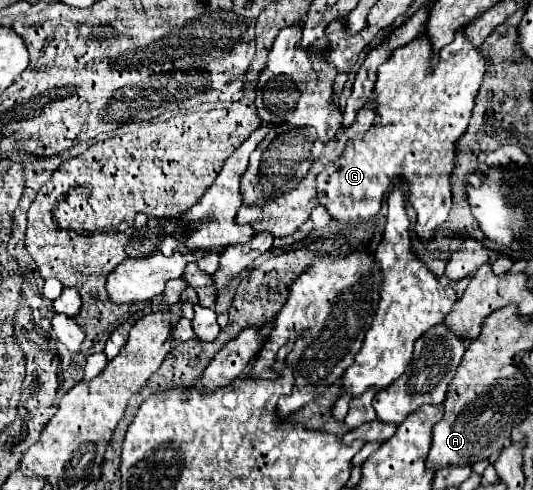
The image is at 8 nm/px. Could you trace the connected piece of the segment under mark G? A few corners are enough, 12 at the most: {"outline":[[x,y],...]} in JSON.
{"outline":[[464,32],[378,68],[376,118],[318,174],[336,222],[408,184],[424,244],[484,76]]}

